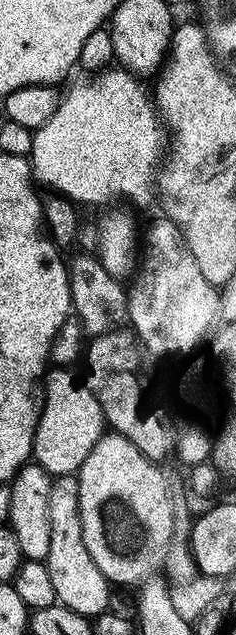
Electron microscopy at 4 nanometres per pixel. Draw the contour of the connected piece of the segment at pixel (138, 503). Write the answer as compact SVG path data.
M107 432L97 440L93 452L85 456L77 471L81 532L85 536L85 548L89 548L93 564L97 564L108 582L116 587L138 587L148 578L158 575L167 561L167 549L175 531L175 502L167 487L167 478L159 469L156 463L147 459L125 436Z

